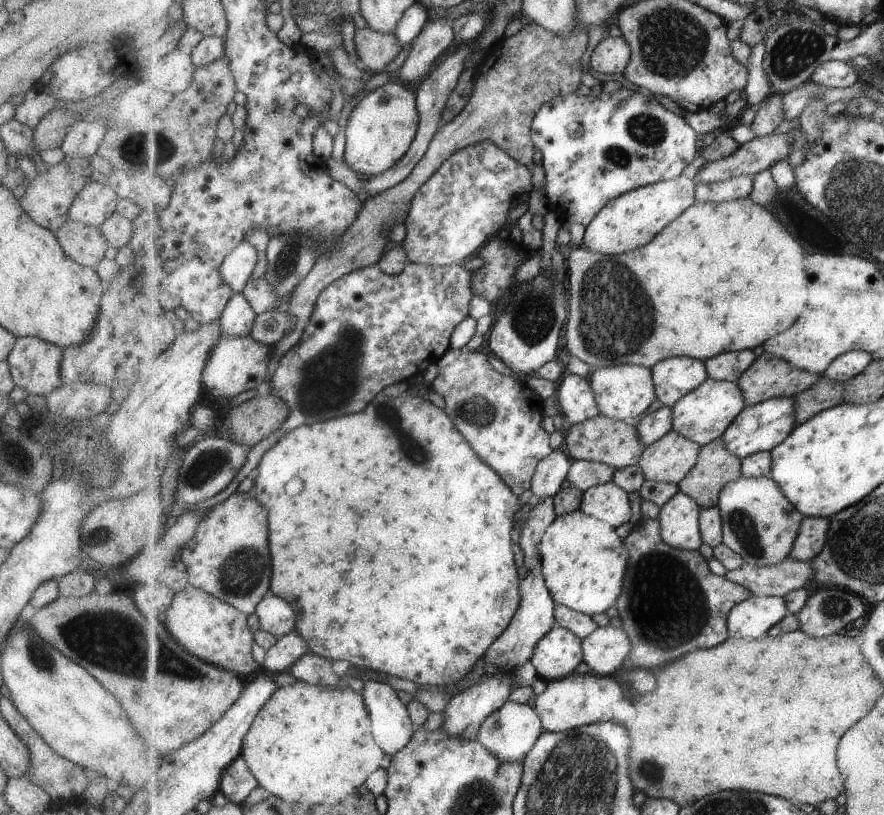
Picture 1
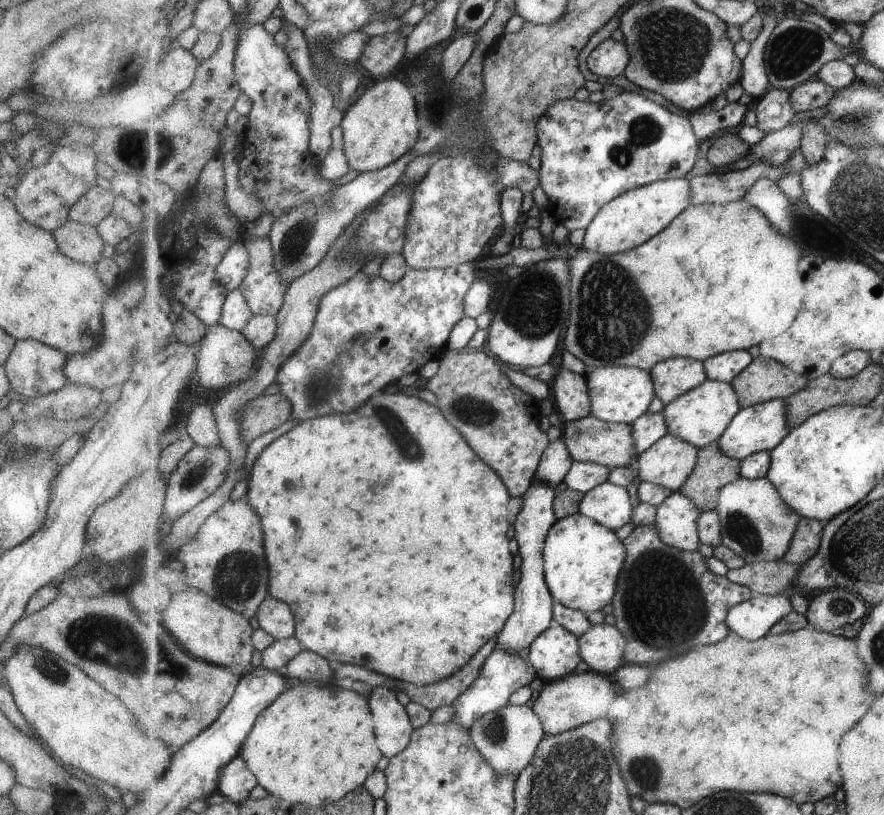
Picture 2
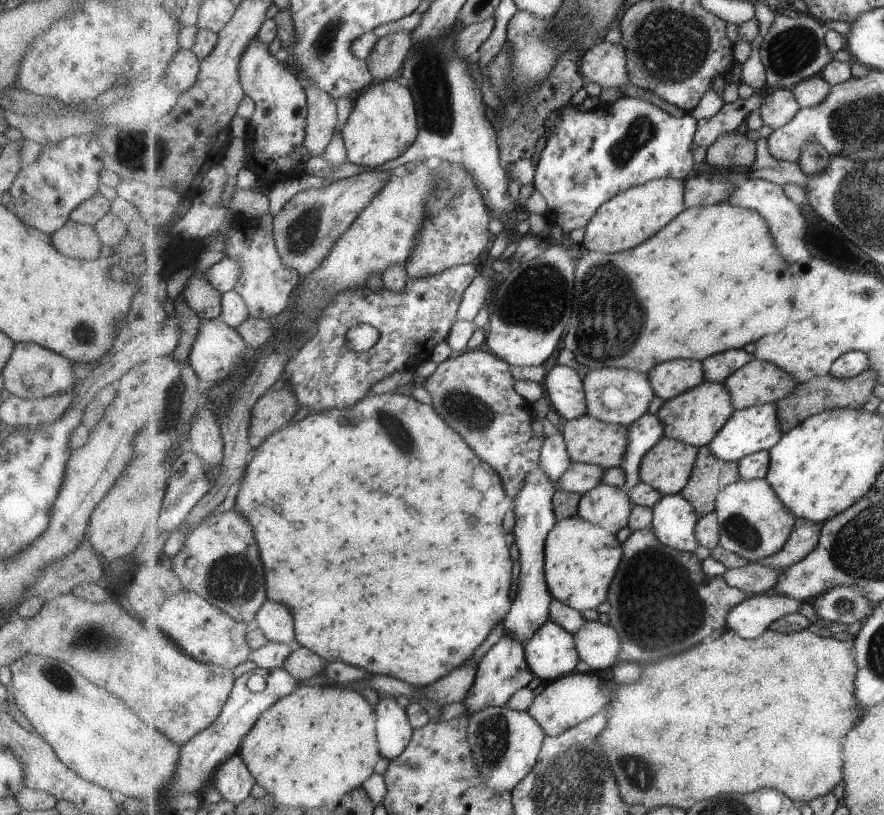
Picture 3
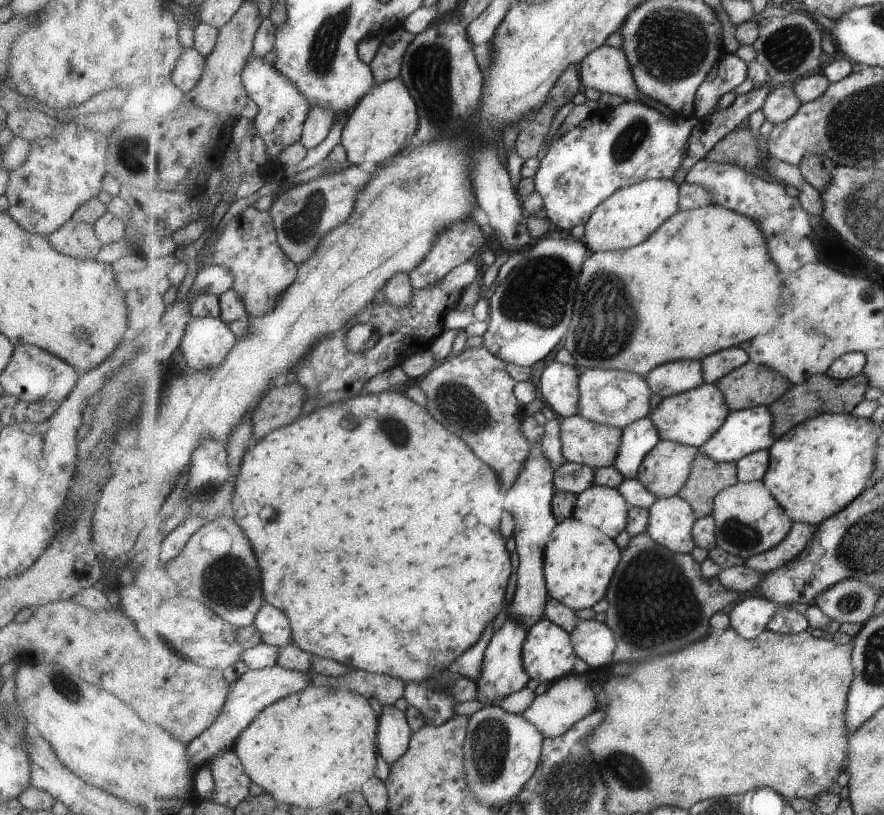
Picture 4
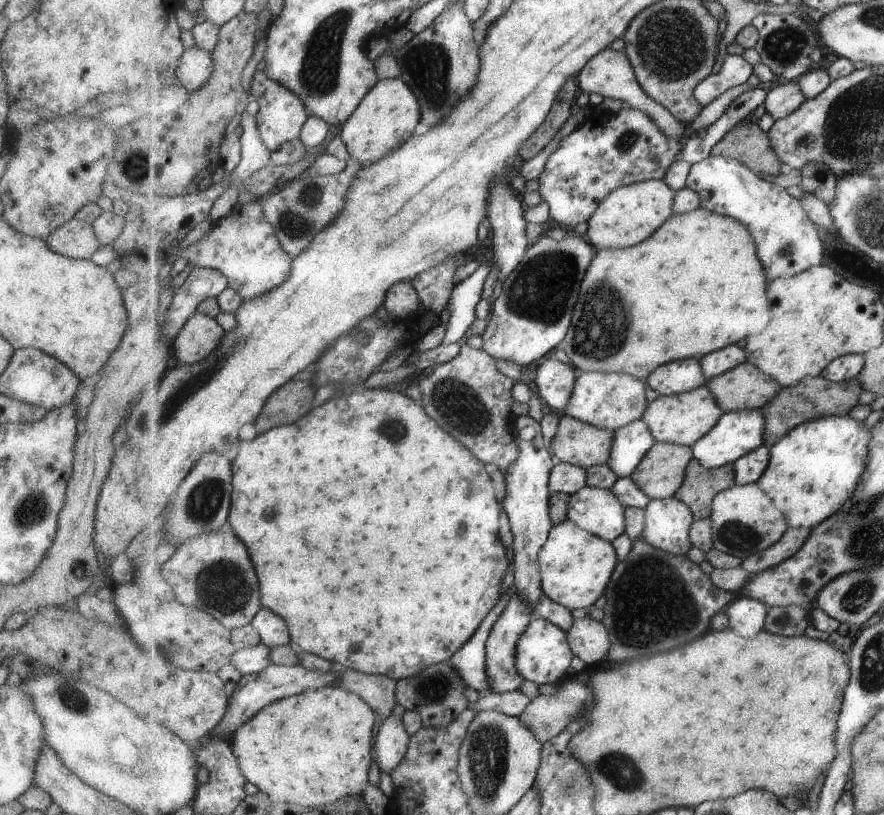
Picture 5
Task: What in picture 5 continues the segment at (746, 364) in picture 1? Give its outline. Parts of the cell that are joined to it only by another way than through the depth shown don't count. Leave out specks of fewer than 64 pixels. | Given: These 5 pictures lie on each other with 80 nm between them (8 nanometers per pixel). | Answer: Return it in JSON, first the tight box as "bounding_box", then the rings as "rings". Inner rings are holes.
{"bounding_box":[700,344,747,380],"rings":[[[737,344],[713,351],[700,359],[707,380],[721,376],[747,361],[746,349]]]}

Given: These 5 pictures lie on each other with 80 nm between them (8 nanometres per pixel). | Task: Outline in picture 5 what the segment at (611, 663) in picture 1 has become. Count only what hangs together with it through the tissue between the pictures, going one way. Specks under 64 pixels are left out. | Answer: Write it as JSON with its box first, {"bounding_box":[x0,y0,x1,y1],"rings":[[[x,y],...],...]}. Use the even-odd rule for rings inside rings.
{"bounding_box":[568,616,612,666],"rings":[[[589,616],[578,619],[568,630],[568,641],[574,654],[589,666],[599,664],[612,645],[605,624]]]}

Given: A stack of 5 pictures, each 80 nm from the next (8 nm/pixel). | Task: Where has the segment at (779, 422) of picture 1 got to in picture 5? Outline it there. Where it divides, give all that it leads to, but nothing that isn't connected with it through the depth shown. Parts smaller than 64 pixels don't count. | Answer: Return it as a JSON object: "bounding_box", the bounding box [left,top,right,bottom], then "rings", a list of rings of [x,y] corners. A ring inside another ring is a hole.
{"bounding_box":[691,409,767,469],"rings":[[[761,409],[729,411],[723,413],[719,422],[691,448],[694,458],[704,467],[716,469],[726,464],[734,464],[736,460],[766,444],[767,420]]]}

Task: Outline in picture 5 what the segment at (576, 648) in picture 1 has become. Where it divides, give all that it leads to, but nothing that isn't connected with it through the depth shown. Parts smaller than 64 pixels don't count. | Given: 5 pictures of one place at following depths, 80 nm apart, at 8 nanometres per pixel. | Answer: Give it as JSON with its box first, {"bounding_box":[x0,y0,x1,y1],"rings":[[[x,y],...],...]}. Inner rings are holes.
{"bounding_box":[516,618,574,686],"rings":[[[535,618],[518,642],[516,669],[524,680],[536,682],[539,686],[561,682],[571,674],[571,660],[574,652],[568,641],[568,632],[550,620]]]}

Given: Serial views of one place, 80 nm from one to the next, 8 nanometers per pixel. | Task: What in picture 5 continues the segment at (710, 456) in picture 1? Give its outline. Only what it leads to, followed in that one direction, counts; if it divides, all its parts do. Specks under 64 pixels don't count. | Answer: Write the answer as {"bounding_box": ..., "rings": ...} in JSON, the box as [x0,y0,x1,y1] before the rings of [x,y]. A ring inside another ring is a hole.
{"bounding_box":[675,459,736,520],"rings":[[[697,459],[691,460],[686,470],[686,479],[675,497],[690,505],[695,520],[711,516],[714,498],[736,484],[734,464],[710,469]]]}

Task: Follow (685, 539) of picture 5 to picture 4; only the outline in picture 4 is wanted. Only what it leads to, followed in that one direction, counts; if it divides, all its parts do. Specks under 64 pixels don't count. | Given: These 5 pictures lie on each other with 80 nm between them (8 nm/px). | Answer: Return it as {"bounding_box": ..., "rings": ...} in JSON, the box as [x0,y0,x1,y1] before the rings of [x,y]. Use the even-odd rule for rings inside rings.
{"bounding_box":[647,495,699,554],"rings":[[[673,495],[658,498],[649,510],[650,525],[647,531],[659,544],[679,554],[695,550],[694,526],[699,518],[690,502]]]}

